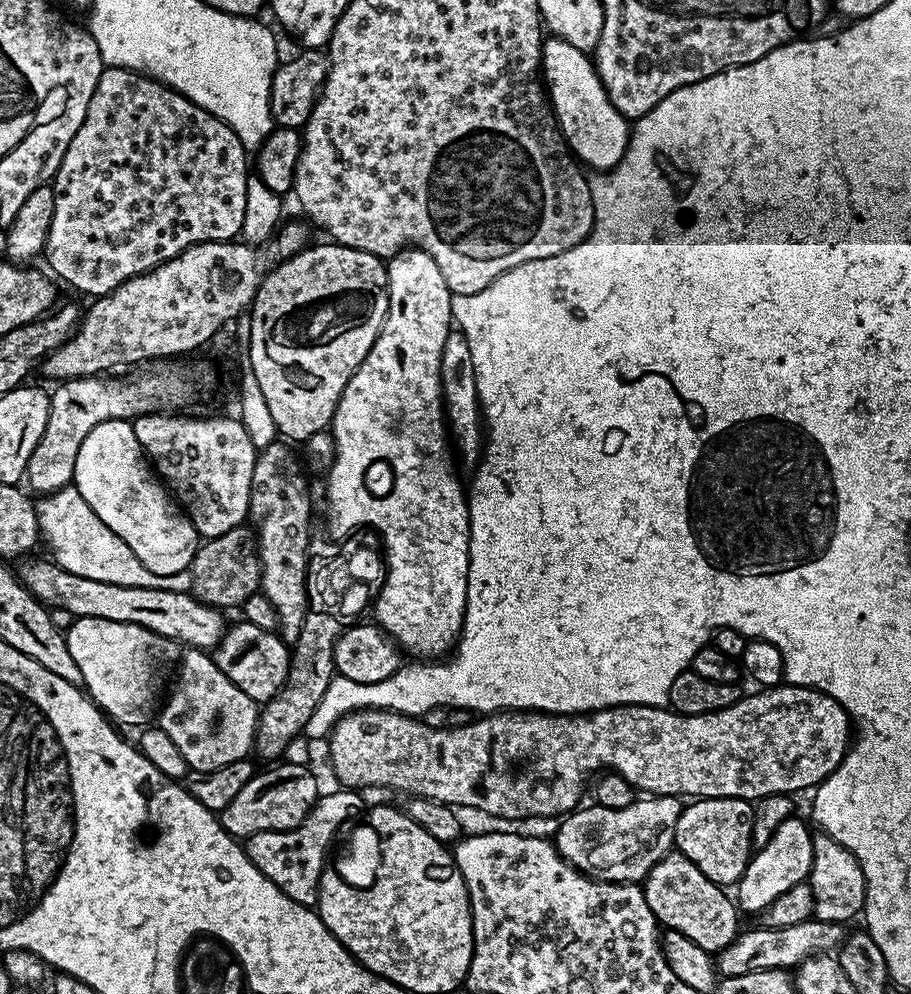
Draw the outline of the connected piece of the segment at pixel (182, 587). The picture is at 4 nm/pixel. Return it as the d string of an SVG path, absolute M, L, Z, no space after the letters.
M75 486L49 492L41 500L44 501L39 501L38 515L43 539L48 539L49 546L53 548L51 559L70 574L82 574L82 578L94 578L114 586L142 586L175 592L188 592L191 589L191 571L159 576L146 570L146 566L138 562L134 550L130 550L130 546L126 546L126 542L122 542L122 538L118 538L118 534L114 534L114 530L110 530L110 526L106 526L106 522L102 522L94 510L90 510L90 506L86 506L86 498L78 494Z

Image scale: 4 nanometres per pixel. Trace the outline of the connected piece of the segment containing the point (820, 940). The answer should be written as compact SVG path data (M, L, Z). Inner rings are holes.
M815 918L806 922L798 922L798 926L755 927L745 927L736 935L734 942L730 942L730 946L726 946L722 951L715 953L716 970L721 977L750 974L751 972L774 970L775 968L794 970L799 967L803 960L809 960L811 956L835 953L844 943L846 935L845 925Z

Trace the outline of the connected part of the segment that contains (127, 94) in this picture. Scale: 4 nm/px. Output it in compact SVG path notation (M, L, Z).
M105 67L104 73L98 78L98 86L94 86L94 98L90 98L90 106L86 106L86 118L82 126L78 126L78 134L70 138L70 146L54 177L56 205L54 218L50 222L48 241L43 250L43 255L48 256L48 264L52 267L51 275L57 281L65 280L70 287L85 292L88 298L99 298L108 296L115 288L122 286L122 282L143 272L149 272L159 264L165 264L167 260L182 254L190 246L215 240L235 241L242 230L242 218L246 218L246 190L250 179L248 168L250 172L249 153L242 146L238 134L234 134L234 130L226 126L226 122L214 118L214 114L202 110L182 94L152 79L151 76L144 75L143 72Z

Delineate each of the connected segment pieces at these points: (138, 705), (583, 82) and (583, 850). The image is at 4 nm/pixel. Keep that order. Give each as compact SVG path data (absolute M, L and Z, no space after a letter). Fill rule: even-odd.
M81 616L75 617L73 624L66 629L66 635L68 638L68 649L70 650L70 655L74 658L74 662L78 664L78 670L82 670L82 678L84 679L83 687L86 689L87 695L91 698L92 702L100 708L105 717L108 717L117 725L140 724L139 726L144 726L151 721L148 720L151 716L153 719L153 717L157 715L158 700L156 704L156 695L160 692L160 675L163 674L164 668L170 667L171 664L173 667L182 655L181 645L177 643L177 641L166 638L162 634L156 634L154 630L148 630L146 626L136 626L130 622L110 622L106 618L82 618Z
M548 38L543 41L540 49L540 67L548 102L552 105L556 125L564 135L568 151L589 169L615 168L628 145L630 124L610 102L600 76L596 73L593 57L570 46L565 40Z
M681 797L637 798L630 806L622 806L622 810L604 808L597 803L593 803L592 808L584 807L577 807L557 823L561 824L556 828L554 843L566 863L593 880L604 880L608 884L642 882L652 867L673 851Z

